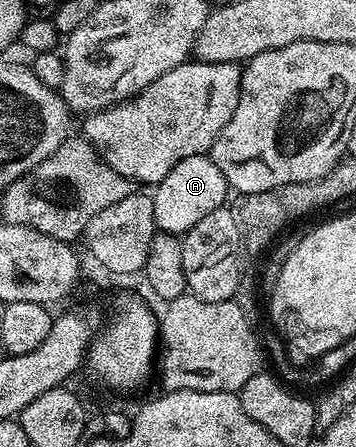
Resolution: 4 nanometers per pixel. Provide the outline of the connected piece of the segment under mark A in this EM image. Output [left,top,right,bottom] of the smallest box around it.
[151,155,230,237]

